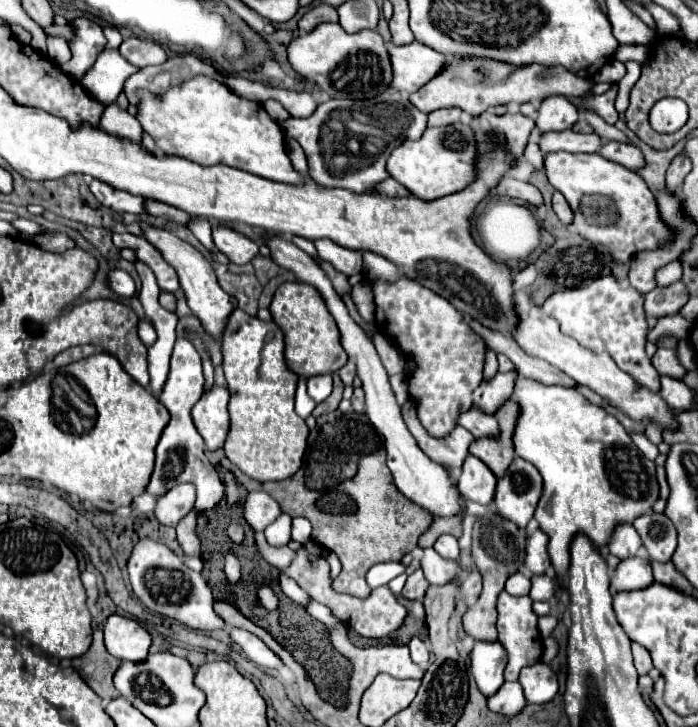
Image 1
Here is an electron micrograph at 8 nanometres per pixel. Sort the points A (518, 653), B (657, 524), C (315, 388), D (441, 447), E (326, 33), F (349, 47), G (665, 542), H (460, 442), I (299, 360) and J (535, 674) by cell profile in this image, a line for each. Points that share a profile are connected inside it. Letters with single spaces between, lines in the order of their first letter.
A
B G
C
D H
E F
I
J

